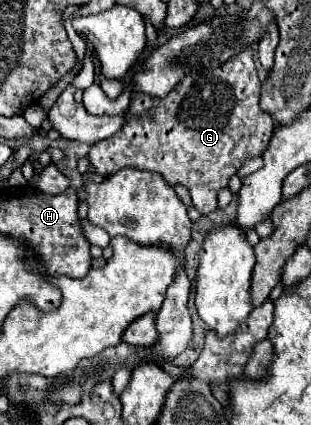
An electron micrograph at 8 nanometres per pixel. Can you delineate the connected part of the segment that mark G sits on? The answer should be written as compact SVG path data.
M244 49L242 55L236 55L216 71L188 75L162 99L150 99L148 95L132 95L132 103L126 111L126 123L115 135L102 139L92 145L88 157L96 173L100 175L114 175L122 167L134 167L144 171L156 171L162 179L174 187L184 185L188 187L194 207L208 215L216 205L216 195L220 189L228 187L232 175L236 175L242 159L250 155L260 155L270 141L274 131L274 119L260 109L260 79L256 75L252 51Z

